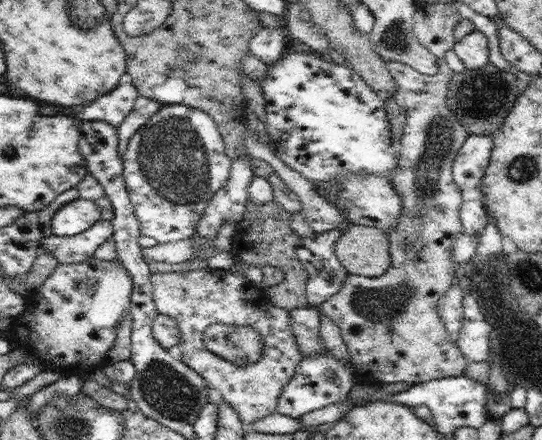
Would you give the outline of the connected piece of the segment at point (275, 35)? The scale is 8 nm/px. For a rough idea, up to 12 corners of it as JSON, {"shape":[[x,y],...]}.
{"shape":[[263,27],[249,52],[267,65],[288,50],[284,28]]}

